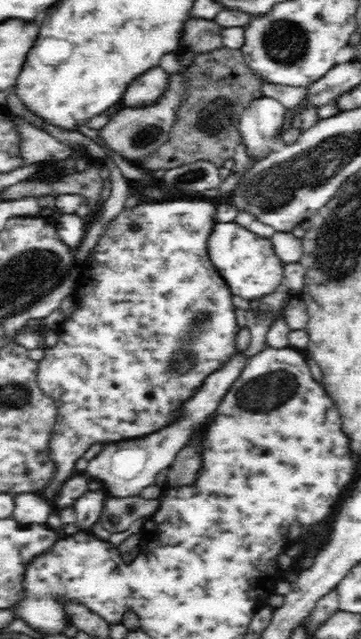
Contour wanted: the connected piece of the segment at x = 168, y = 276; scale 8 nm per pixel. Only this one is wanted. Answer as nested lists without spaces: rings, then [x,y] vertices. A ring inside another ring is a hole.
[[[203,198],[203,200],[177,200],[177,202],[163,202],[163,204],[147,204],[141,203],[135,207],[135,210],[123,211],[111,226],[109,230],[99,239],[99,243],[95,249],[95,260],[91,264],[95,264],[93,268],[87,267],[87,274],[84,274],[85,280],[77,290],[77,300],[79,300],[79,310],[63,324],[63,334],[59,338],[59,350],[46,349],[45,358],[40,362],[40,371],[38,372],[38,383],[40,387],[48,393],[49,396],[53,396],[57,401],[57,422],[53,429],[52,439],[50,440],[49,447],[51,448],[51,457],[55,464],[57,464],[57,472],[55,472],[55,478],[49,482],[48,486],[45,486],[43,490],[43,496],[45,500],[53,506],[59,492],[61,492],[61,486],[63,482],[71,476],[73,472],[73,462],[90,448],[90,444],[100,442],[114,442],[127,438],[137,438],[137,436],[143,436],[143,434],[149,434],[149,432],[155,432],[159,430],[161,426],[169,424],[173,420],[173,412],[181,406],[181,401],[187,400],[201,383],[201,380],[213,372],[227,356],[231,356],[236,350],[235,337],[239,330],[237,321],[235,321],[235,309],[231,301],[231,292],[229,288],[225,288],[225,284],[215,284],[215,272],[217,268],[211,264],[211,260],[207,258],[207,252],[205,252],[205,246],[207,246],[207,236],[213,228],[213,212],[215,212],[216,206],[209,204],[210,201]],[[131,222],[135,222],[138,225],[137,230],[132,230],[129,226]]]

